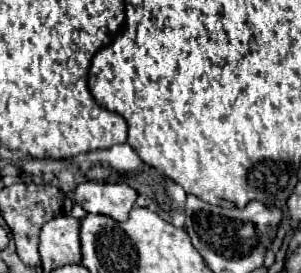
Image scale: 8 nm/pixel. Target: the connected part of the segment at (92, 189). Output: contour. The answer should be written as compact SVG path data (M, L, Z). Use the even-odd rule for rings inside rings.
M87 181L77 185L73 191L73 201L81 203L87 213L109 215L115 221L125 221L133 209L137 191L127 183L97 183Z

